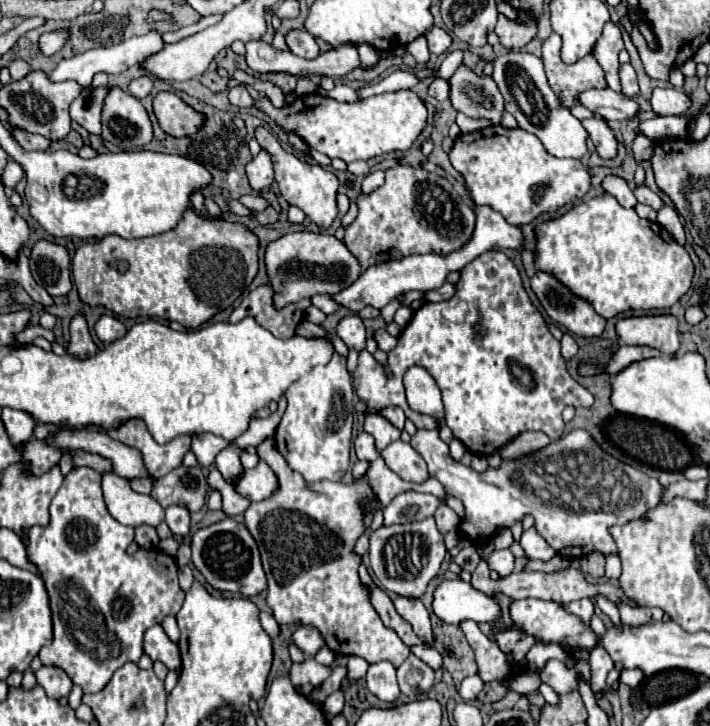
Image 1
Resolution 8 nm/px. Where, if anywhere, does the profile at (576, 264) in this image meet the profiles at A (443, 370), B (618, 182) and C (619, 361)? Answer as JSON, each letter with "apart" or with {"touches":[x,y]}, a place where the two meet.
{"A":"apart","B":{"touches":[618,200]},"C":"apart"}

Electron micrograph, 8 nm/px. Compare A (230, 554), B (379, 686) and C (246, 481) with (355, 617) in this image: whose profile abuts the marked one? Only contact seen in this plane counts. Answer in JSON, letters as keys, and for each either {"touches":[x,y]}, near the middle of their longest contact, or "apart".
{"A":{"touches":[258,552]},"B":{"touches":[383,660]},"C":{"touches":[275,477]}}

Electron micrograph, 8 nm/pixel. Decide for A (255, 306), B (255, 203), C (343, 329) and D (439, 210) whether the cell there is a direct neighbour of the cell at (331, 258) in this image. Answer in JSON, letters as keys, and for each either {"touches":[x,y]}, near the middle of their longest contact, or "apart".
{"A":{"touches":[287,304]},"B":"apart","C":"apart","D":{"touches":[354,255]}}

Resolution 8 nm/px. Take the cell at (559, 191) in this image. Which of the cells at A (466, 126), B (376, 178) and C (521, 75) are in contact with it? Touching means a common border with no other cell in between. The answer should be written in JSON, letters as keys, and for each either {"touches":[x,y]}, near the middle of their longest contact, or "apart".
{"A":{"touches":[476,130]},"B":"apart","C":{"touches":[544,145]}}

